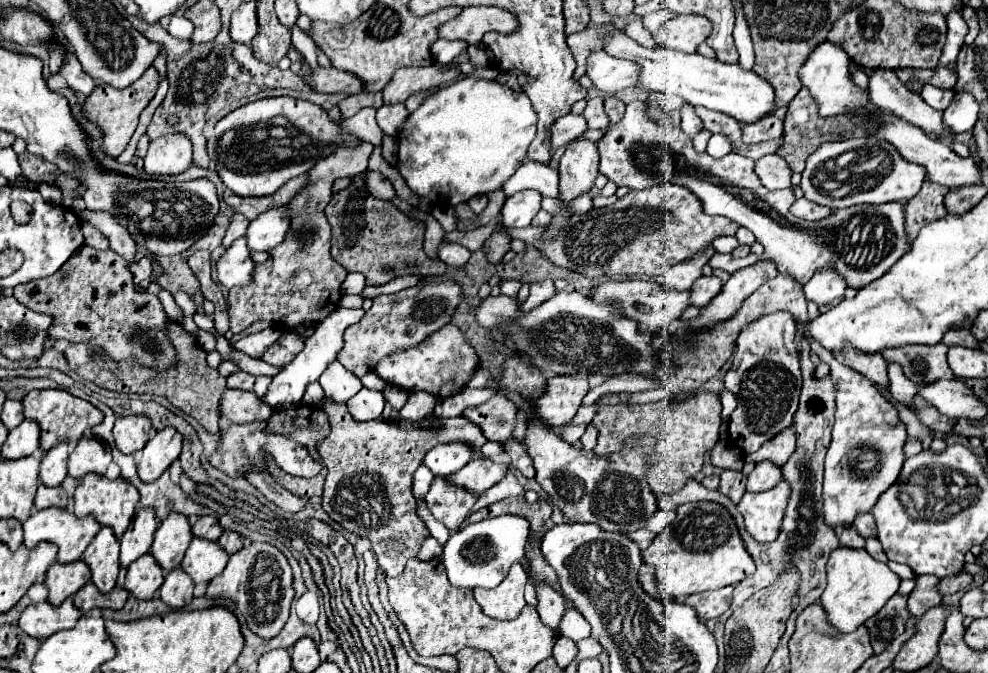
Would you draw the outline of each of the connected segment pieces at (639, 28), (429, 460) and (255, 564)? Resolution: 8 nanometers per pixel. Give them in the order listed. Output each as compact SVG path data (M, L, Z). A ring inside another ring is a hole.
M632 21L630 25L626 25L624 31L626 31L634 41L638 41L638 43L644 45L644 47L658 47L658 43L652 41L654 37L644 29L644 25L642 25L640 21Z
M448 443L432 447L424 457L424 465L434 475L452 475L462 469L472 457L474 453L466 443Z
M252 541L244 545L240 551L230 555L230 561L226 569L214 577L208 585L206 595L210 597L232 597L236 599L236 605L240 613L244 615L248 627L256 631L258 635L270 639L280 633L284 623L288 621L290 603L294 597L292 589L292 569L288 559L280 549L276 549L270 543Z

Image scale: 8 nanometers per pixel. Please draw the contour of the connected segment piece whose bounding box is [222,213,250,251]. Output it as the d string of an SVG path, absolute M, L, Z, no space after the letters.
M234 213L234 215L230 217L230 225L228 225L226 235L224 235L224 239L222 239L222 247L224 247L224 251L226 251L236 239L240 239L240 237L246 233L248 223L250 223L250 221L248 221L244 215L240 215L240 213Z

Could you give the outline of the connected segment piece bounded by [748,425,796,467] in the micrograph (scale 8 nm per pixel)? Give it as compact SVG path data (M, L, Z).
M790 425L784 431L780 431L776 437L772 437L768 443L764 443L756 453L752 453L748 459L758 463L764 459L774 461L778 467L782 467L792 453L796 451L796 427Z

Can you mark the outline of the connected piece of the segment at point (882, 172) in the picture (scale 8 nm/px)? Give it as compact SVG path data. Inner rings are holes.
M856 137L846 141L832 141L818 147L806 161L806 169L802 173L802 191L804 197L826 205L830 209L850 207L858 203L888 203L888 201L908 201L912 199L926 179L924 167L918 163L910 163L900 157L898 149L880 139L880 137ZM846 151L858 151L858 157L850 163L850 167L838 167L838 157Z

